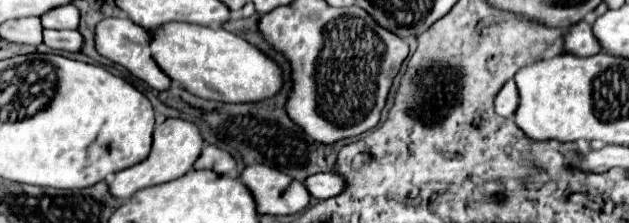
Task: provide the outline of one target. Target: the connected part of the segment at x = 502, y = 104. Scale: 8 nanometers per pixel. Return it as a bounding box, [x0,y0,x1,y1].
[496,79,520,117]

